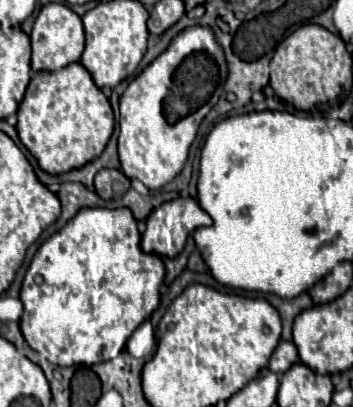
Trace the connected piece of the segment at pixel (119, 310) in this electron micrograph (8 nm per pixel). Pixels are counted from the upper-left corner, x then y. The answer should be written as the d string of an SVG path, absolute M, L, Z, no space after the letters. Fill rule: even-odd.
M83 208L67 226L45 240L27 268L19 296L25 306L21 332L27 344L59 366L91 366L117 358L125 350L133 330L159 306L159 286L165 278L163 260L157 254L143 252L139 242L137 220L129 208ZM37 274L43 278L41 284L35 284Z

